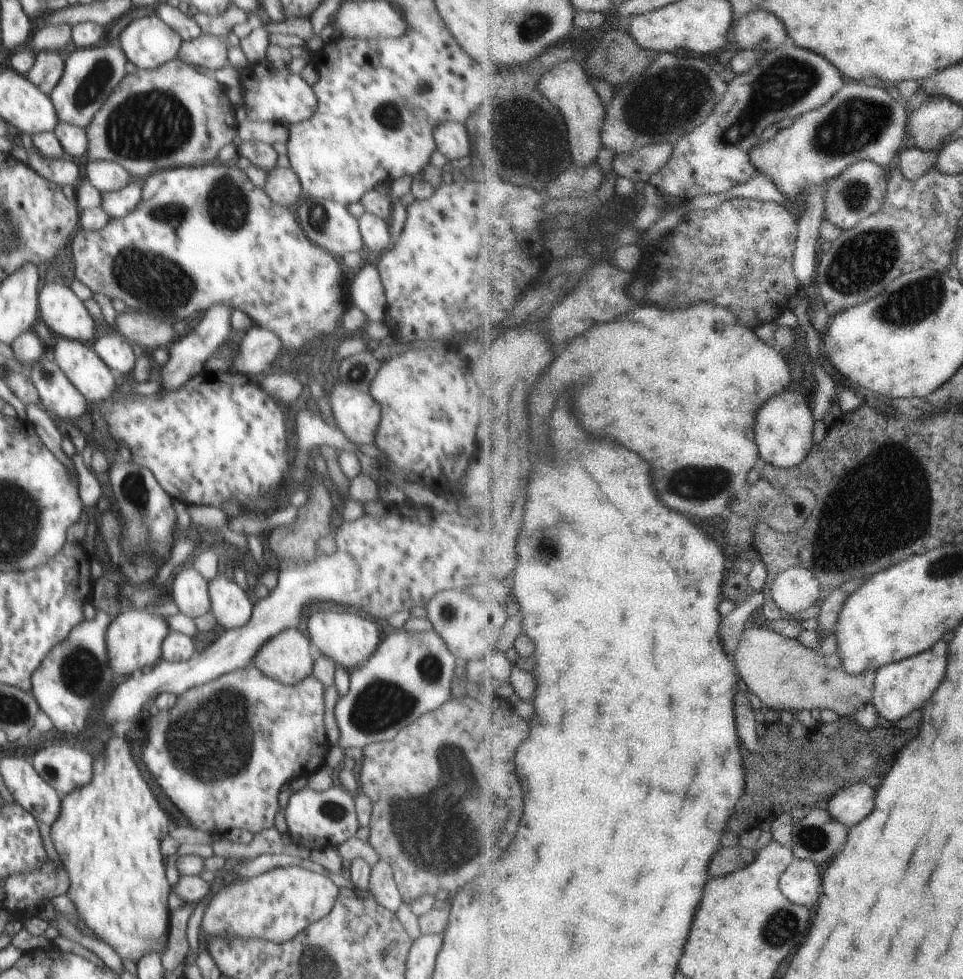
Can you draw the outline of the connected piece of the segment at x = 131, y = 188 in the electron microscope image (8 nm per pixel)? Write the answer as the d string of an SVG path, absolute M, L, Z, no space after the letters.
M134 178L128 186L117 191L102 192L100 207L106 212L110 219L120 218L133 211L141 200L141 189Z

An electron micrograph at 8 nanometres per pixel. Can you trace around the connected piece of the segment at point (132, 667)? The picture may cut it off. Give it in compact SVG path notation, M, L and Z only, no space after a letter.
M148 610L121 611L113 617L105 631L106 656L116 674L135 675L144 666L155 665L161 659L161 646L170 631L166 617L167 614L150 614Z

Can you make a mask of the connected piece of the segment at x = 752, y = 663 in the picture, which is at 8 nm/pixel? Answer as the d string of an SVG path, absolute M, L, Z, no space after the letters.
M749 622L735 654L744 687L758 695L763 706L770 709L789 710L795 715L806 709L829 709L842 717L854 715L860 722L856 714L864 706L873 704L877 672L868 672L866 676L846 672L838 651L826 656L822 650L808 648L798 639L786 638L772 628Z

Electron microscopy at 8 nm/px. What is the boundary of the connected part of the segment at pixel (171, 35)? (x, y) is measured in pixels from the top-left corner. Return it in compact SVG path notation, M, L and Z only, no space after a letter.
M158 16L130 20L118 36L126 60L138 69L151 70L176 59L181 36Z

